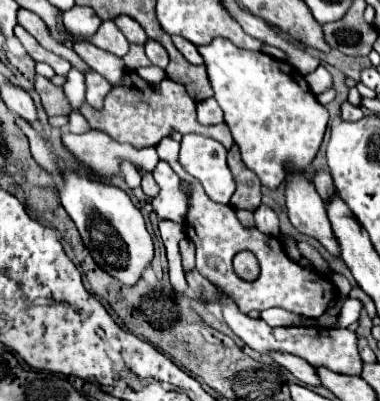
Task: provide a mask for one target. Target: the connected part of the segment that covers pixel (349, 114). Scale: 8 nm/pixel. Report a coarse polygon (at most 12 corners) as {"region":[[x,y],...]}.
{"region":[[342,103],[340,115],[346,121],[364,117],[360,107]]}

